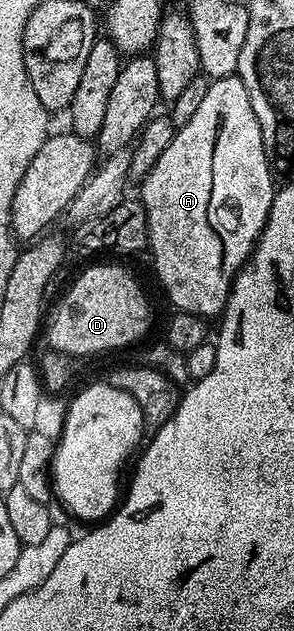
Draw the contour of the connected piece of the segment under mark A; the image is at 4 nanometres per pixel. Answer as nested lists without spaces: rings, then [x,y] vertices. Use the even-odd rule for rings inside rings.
[[[236,73],[210,79],[204,102],[188,125],[175,130],[172,141],[141,180],[140,202],[146,210],[146,243],[154,254],[154,271],[170,298],[171,308],[201,315],[210,321],[221,316],[234,284],[234,276],[250,259],[254,244],[268,221],[276,179],[266,156],[260,121],[252,110],[252,97]]]

